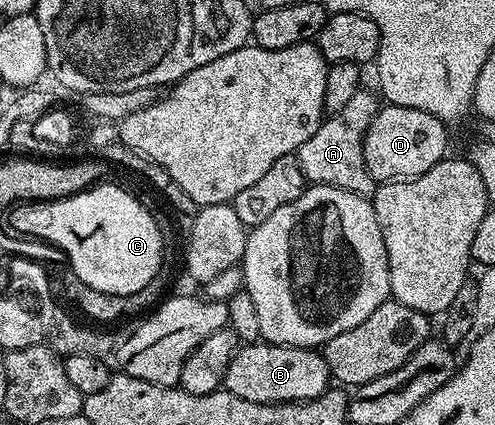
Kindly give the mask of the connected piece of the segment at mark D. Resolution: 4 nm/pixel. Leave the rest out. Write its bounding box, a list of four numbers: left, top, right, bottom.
[363,105,448,184]

